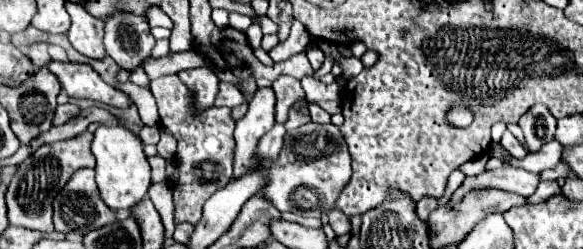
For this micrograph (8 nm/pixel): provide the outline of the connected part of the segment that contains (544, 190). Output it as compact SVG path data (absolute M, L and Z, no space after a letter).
M541 180L539 186L537 186L537 192L529 198L529 202L539 204L539 202L543 202L543 200L547 200L553 194L559 194L559 192L561 192L561 188L559 188L558 182L555 182L555 180Z

